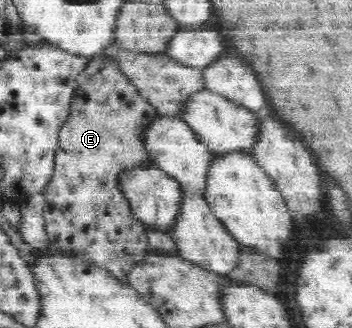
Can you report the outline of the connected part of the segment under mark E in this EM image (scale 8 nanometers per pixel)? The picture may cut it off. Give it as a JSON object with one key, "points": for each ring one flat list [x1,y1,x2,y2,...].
{"points":[[95,56,89,60,82,75,80,76,80,84,78,85,77,92,73,97,71,104,71,113,65,124,62,125,61,130,58,134,57,151,54,155,53,171,49,177,49,181,43,185,42,195,44,196,44,207,43,207,43,220,45,220,46,235,49,238,50,244,55,247,61,256,65,258,77,258,77,261,85,262,85,265,91,265,99,267,102,270,107,270,109,275,121,283,127,283,129,272,139,263,143,262,150,253,150,243,148,240,148,228,146,224,142,223,132,212,132,205,129,202,129,197,125,196,125,191,120,187,120,179,124,177,125,173,137,169,145,169,147,167,154,166,155,159,152,158,152,152,148,150,148,144,146,134,149,131,149,127,161,119,160,112,157,111,153,104,149,103,149,100,137,90,137,85,133,84,131,80,125,76,125,71,122,69,121,57,117,56]]}

